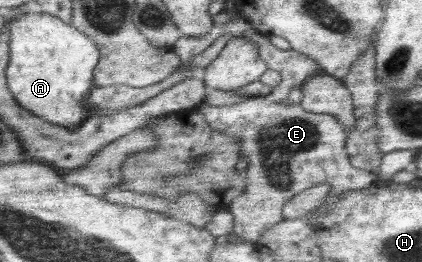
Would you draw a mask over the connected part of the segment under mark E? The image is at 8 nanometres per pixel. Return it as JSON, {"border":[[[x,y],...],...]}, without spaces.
{"border":[[[255,29],[245,30],[240,38],[247,38],[257,46],[259,58],[266,62],[269,69],[279,71],[282,81],[275,86],[269,94],[251,96],[244,101],[230,106],[214,106],[201,102],[196,108],[209,123],[209,127],[225,135],[235,135],[241,143],[239,148],[243,158],[249,159],[245,172],[245,189],[243,194],[231,200],[226,208],[233,214],[234,226],[232,235],[236,240],[257,242],[259,236],[270,226],[283,220],[283,206],[287,204],[299,192],[318,184],[325,184],[329,194],[327,199],[338,197],[341,193],[351,190],[361,190],[371,186],[377,179],[376,173],[353,168],[346,154],[346,128],[337,120],[335,115],[329,113],[307,112],[300,104],[284,104],[283,100],[289,99],[289,91],[295,86],[301,86],[311,76],[323,71],[313,57],[301,54],[293,49],[281,50],[269,42],[270,34],[260,33]]]}

